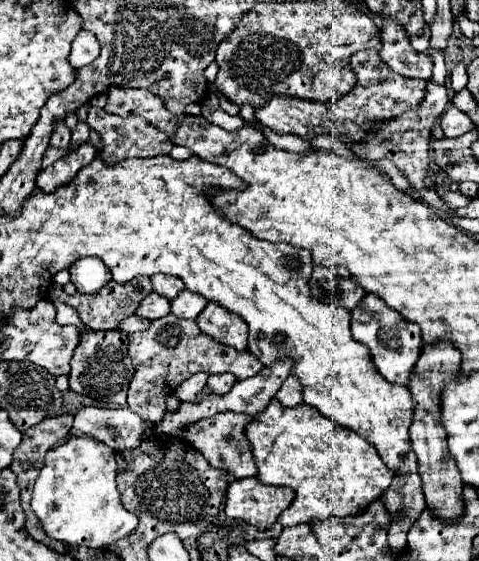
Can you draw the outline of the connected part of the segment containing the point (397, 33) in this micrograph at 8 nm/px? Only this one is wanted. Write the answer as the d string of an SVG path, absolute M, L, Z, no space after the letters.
M381 16L381 60L397 74L405 78L431 80L433 60L427 52L417 52L409 44L409 36L401 24L389 16Z

